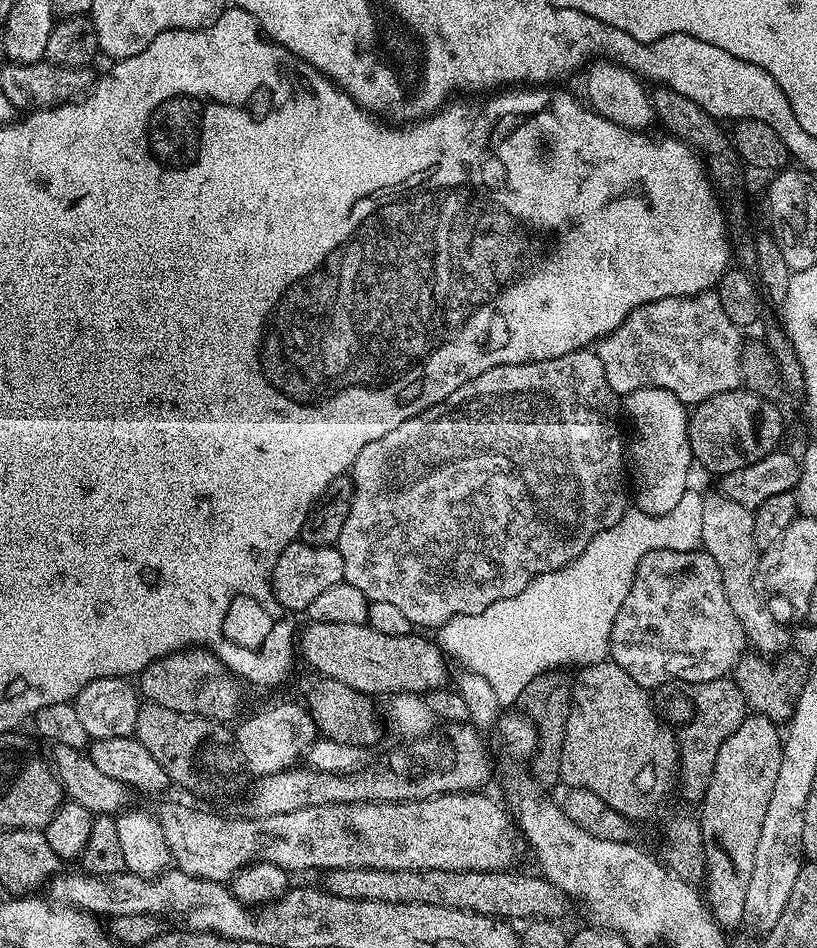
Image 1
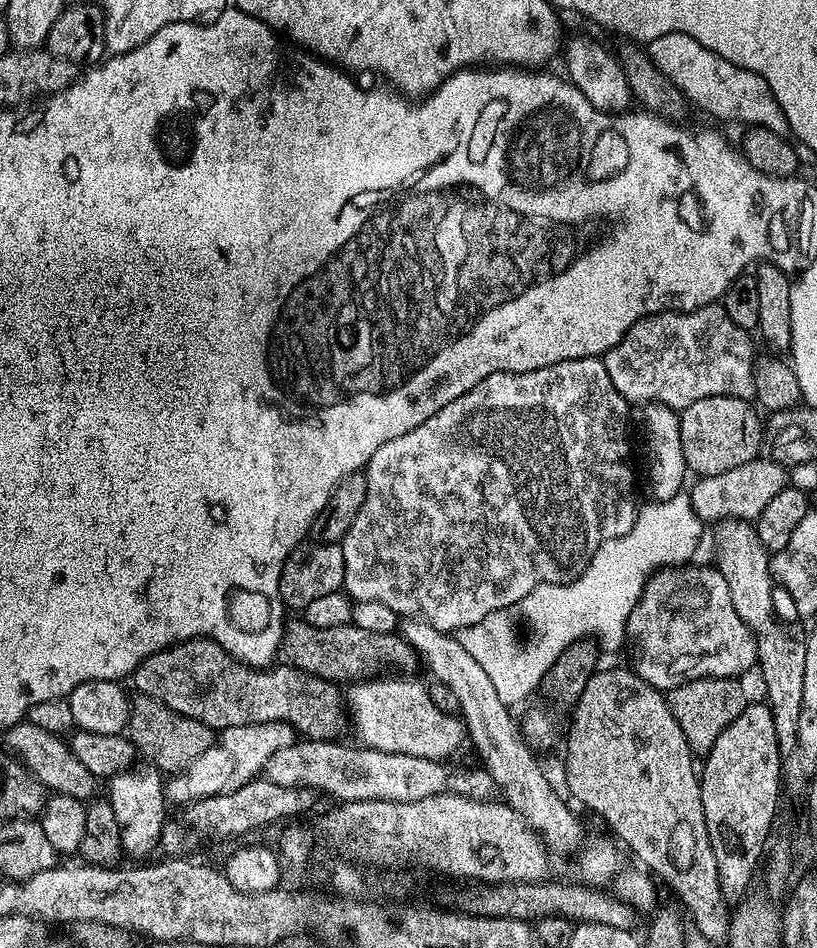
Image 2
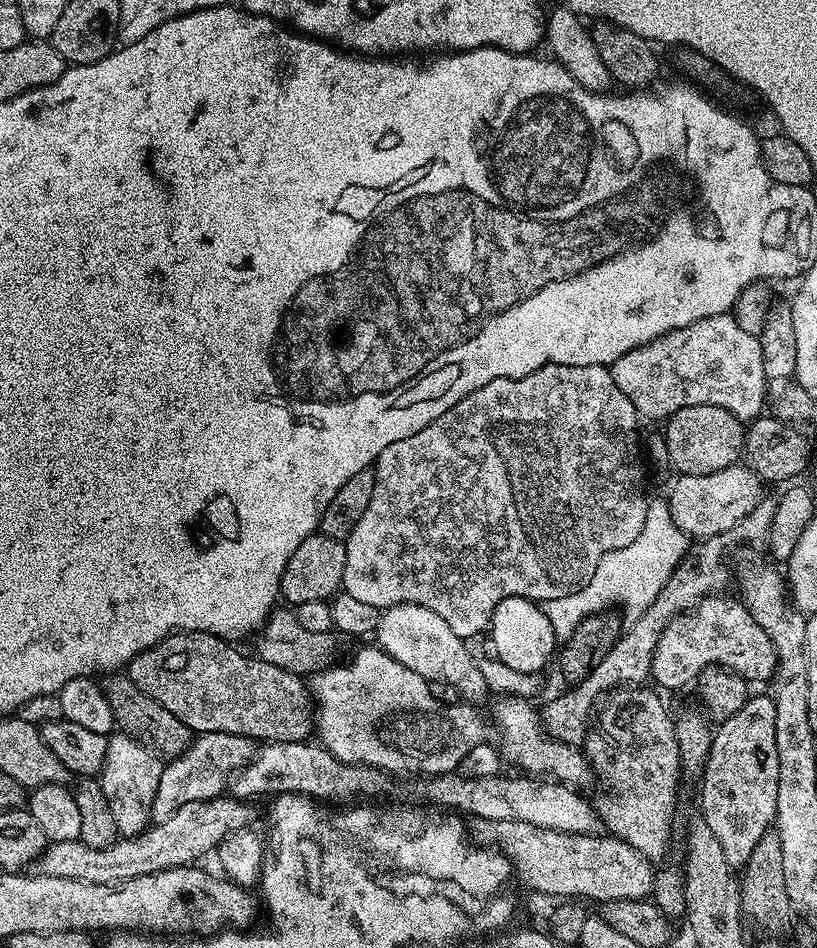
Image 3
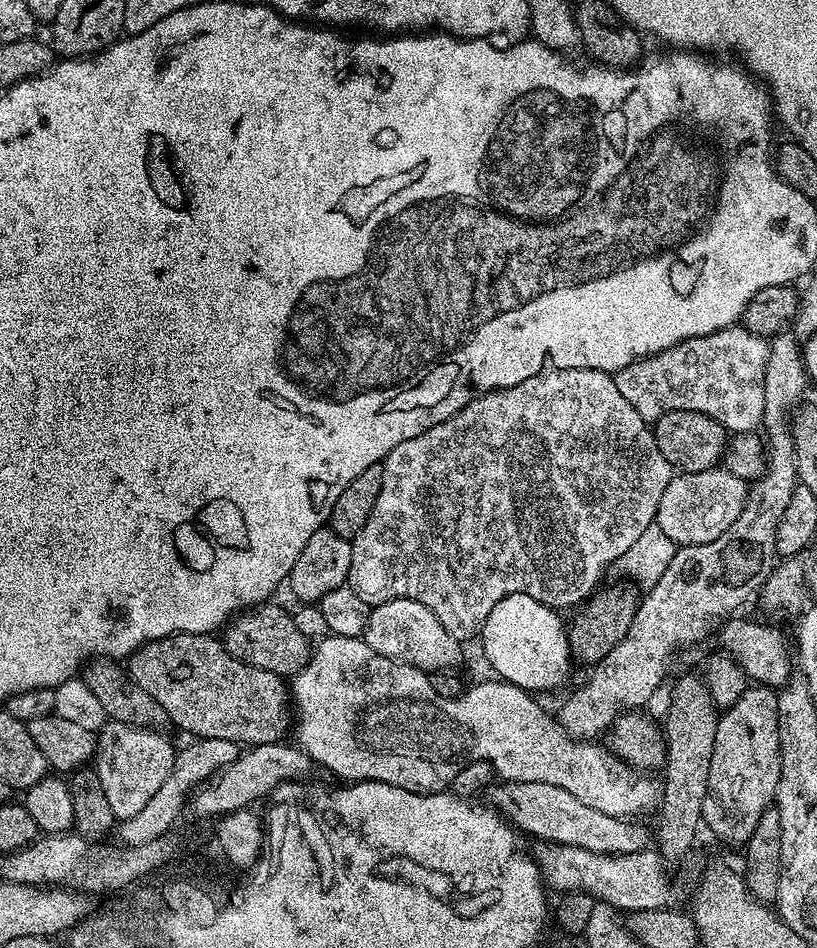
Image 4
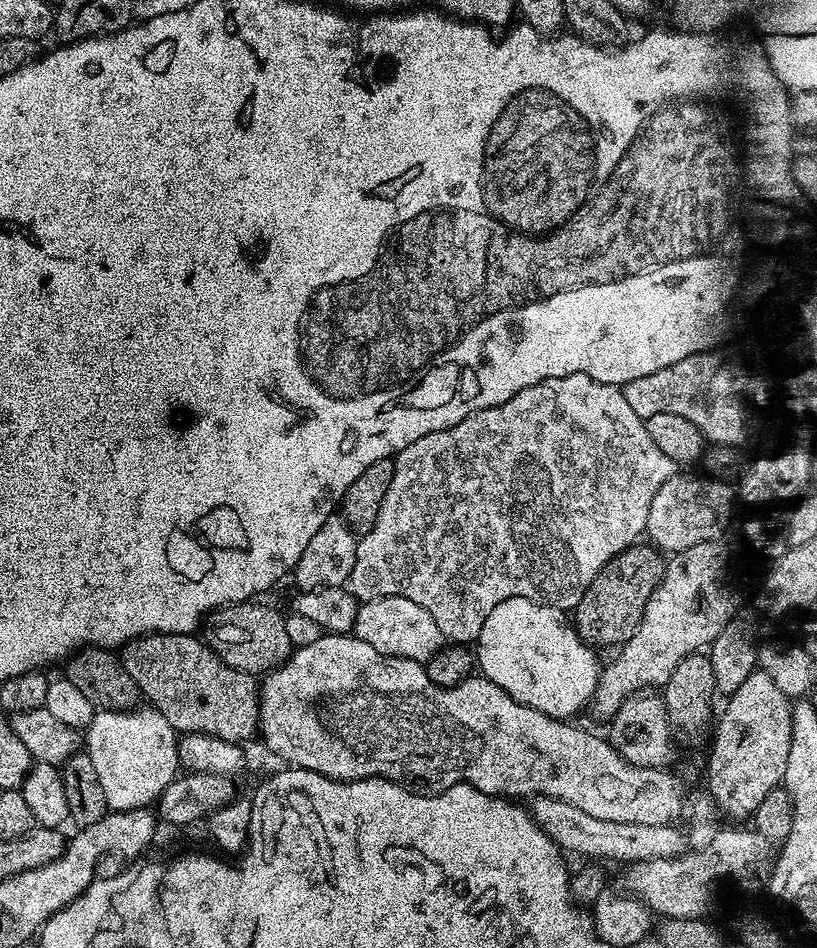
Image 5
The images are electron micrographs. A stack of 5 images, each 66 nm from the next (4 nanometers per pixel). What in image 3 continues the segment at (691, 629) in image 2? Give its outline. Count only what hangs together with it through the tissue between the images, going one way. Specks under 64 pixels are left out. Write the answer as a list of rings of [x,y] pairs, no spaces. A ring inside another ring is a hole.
[[[732,594],[708,596],[682,622],[669,624],[660,635],[650,676],[661,684],[661,689],[684,688],[691,680],[699,681],[704,671],[714,666],[735,672],[748,682],[771,681],[776,671],[776,651],[766,630],[754,622],[748,607]]]

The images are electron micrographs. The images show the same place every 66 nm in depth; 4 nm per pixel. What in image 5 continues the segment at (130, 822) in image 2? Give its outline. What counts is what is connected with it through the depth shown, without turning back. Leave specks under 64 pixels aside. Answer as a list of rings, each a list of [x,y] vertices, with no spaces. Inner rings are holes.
[[[151,706],[127,712],[97,711],[86,729],[86,751],[102,782],[102,794],[106,794],[108,807],[114,812],[155,805],[181,767],[178,733]]]

